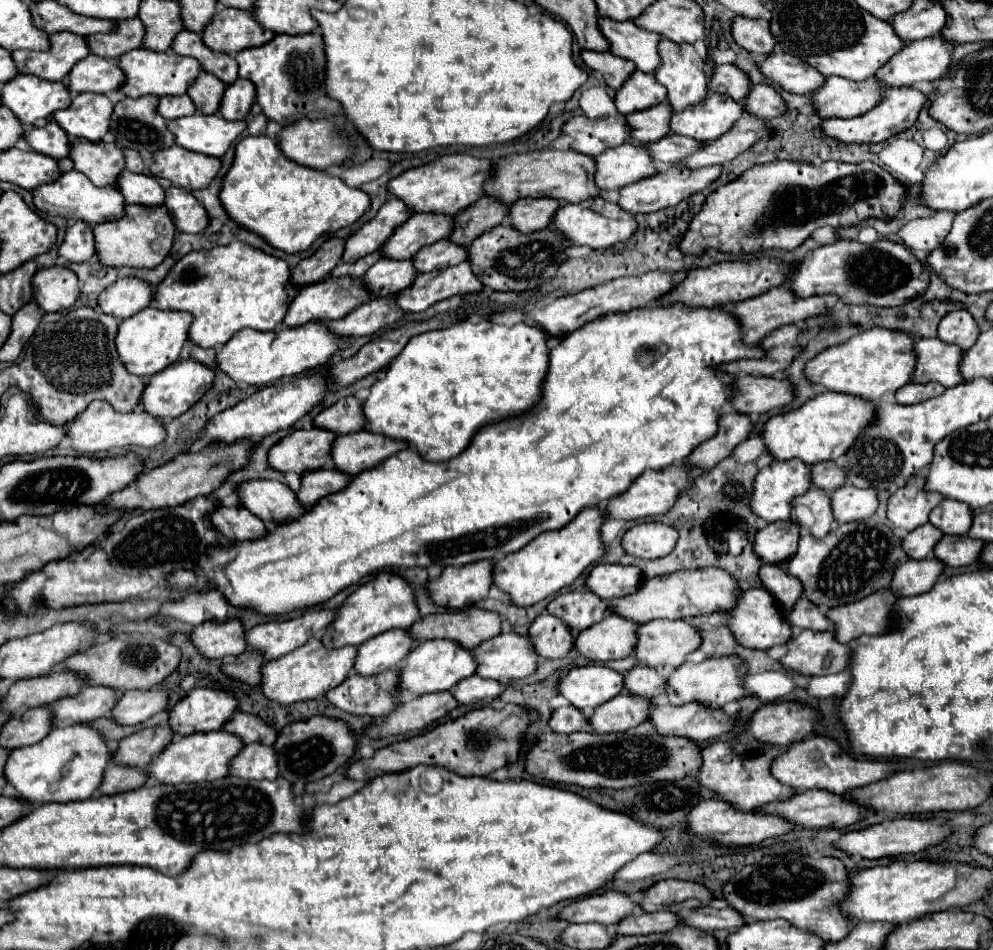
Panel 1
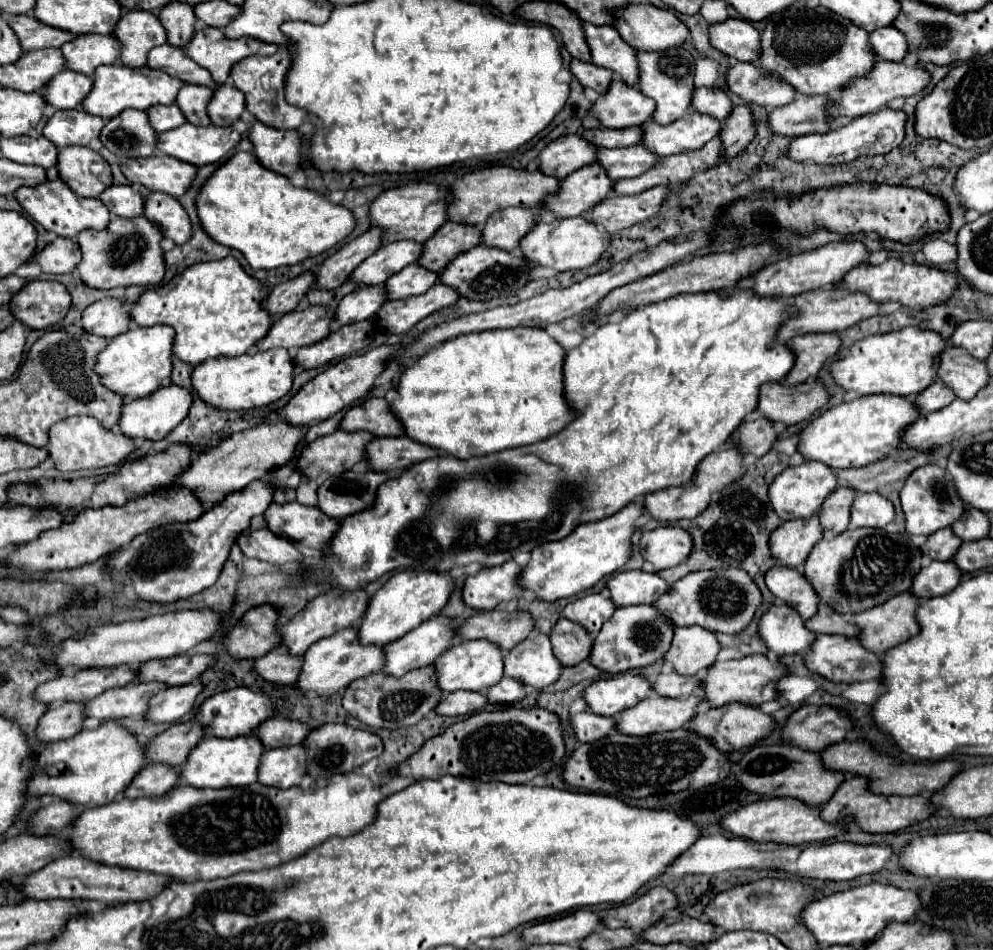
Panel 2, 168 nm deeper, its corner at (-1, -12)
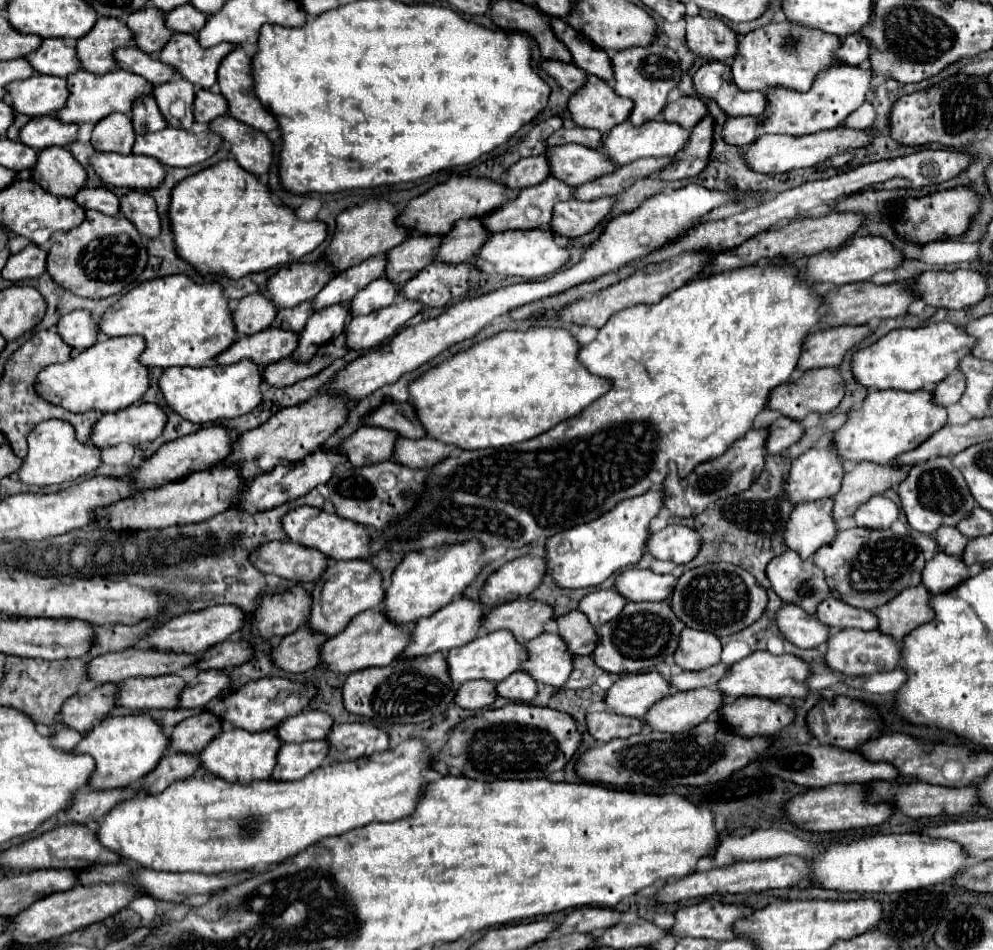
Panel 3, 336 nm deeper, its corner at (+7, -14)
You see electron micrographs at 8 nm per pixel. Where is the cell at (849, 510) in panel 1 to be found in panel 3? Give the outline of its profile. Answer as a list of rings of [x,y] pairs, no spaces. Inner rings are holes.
[[[873,496],[855,510],[853,520],[863,528],[889,528],[897,516],[899,508],[895,502],[885,496]]]

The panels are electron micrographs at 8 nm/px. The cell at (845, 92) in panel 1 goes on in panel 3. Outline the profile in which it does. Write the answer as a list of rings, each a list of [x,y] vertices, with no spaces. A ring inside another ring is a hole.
[[[763,116],[727,118],[725,128],[723,128],[725,142],[733,144],[733,146],[747,146],[747,144],[751,144],[757,138],[757,134],[761,134],[759,118],[763,118]]]

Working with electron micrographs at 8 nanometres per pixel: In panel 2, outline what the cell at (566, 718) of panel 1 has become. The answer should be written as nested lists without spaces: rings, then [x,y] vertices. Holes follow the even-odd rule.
[[[583,712],[583,714],[571,716],[571,726],[573,726],[579,742],[595,742],[595,740],[607,736],[609,732],[613,732],[617,728],[617,720],[599,716],[593,712]]]

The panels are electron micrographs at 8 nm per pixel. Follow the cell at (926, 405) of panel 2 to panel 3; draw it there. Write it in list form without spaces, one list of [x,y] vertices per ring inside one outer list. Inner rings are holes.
[[[955,370],[955,374],[949,374],[943,382],[939,382],[931,394],[933,394],[933,402],[941,404],[941,406],[951,406],[955,402],[959,402],[961,394],[965,388],[965,378],[959,370]]]

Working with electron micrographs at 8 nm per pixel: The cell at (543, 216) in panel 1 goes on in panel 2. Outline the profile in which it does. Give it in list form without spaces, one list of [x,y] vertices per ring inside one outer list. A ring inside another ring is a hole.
[[[505,208],[493,212],[481,230],[481,244],[513,252],[519,248],[519,240],[531,226],[531,210],[527,208]]]

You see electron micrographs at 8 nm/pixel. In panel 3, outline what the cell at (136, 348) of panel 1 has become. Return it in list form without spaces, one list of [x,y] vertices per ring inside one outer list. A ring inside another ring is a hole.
[[[105,338],[65,364],[47,366],[37,378],[37,388],[49,402],[61,404],[71,412],[91,408],[97,412],[117,412],[139,402],[149,388],[149,370],[139,362],[139,354],[143,354],[143,338]]]

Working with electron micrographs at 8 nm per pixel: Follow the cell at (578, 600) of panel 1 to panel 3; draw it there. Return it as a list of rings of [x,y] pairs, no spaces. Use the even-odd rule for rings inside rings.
[[[597,590],[581,598],[579,610],[589,618],[595,628],[599,628],[605,622],[613,620],[625,604],[627,602],[623,602],[623,598],[619,598],[615,590]]]

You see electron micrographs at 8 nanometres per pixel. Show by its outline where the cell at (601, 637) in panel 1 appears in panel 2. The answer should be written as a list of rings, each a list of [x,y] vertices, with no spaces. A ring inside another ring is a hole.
[[[639,604],[639,606],[617,608],[611,620],[603,624],[601,632],[593,642],[591,662],[607,674],[621,674],[633,668],[655,664],[663,660],[665,652],[669,650],[673,632],[675,632],[675,624],[667,616],[663,616],[655,606]]]

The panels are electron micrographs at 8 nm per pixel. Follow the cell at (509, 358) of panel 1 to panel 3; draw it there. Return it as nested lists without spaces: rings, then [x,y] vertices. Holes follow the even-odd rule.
[[[543,326],[529,330],[505,330],[473,344],[467,350],[451,354],[447,360],[415,378],[409,384],[409,398],[429,438],[453,444],[461,450],[517,444],[551,430],[555,424],[571,416],[577,416],[609,390],[609,384],[603,378],[589,374],[577,362],[577,350],[577,340],[563,328]]]

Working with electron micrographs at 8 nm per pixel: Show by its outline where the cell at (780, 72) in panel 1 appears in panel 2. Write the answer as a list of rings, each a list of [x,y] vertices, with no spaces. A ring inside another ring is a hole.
[[[737,62],[727,70],[727,86],[745,102],[763,106],[765,110],[789,104],[795,94],[789,84],[779,84],[779,80],[759,76],[759,68],[747,62]]]

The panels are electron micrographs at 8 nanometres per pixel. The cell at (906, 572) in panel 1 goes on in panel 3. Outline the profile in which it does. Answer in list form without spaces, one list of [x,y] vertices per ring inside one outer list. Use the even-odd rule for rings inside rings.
[[[939,552],[925,562],[921,584],[927,588],[931,596],[935,596],[955,588],[965,578],[967,578],[967,566],[961,562],[961,558]]]

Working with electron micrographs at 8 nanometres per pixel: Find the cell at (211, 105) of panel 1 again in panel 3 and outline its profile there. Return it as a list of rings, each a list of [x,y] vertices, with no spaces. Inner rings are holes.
[[[175,78],[167,84],[153,88],[153,98],[159,104],[161,114],[173,128],[189,130],[193,126],[193,96],[195,86],[185,78]]]

